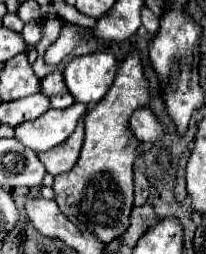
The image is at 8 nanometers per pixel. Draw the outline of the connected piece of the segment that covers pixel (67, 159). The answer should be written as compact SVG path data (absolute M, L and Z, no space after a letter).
M80 121L76 131L70 135L70 139L66 139L66 143L62 143L60 147L54 147L46 153L38 153L38 159L42 159L42 163L50 175L56 177L60 173L66 173L76 165L82 141L84 141L84 123Z

